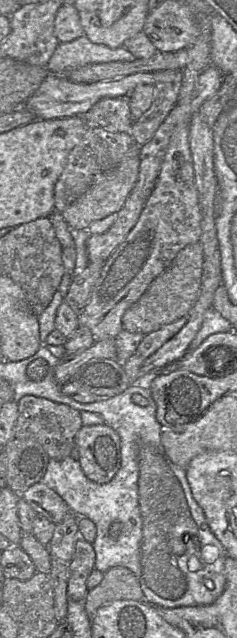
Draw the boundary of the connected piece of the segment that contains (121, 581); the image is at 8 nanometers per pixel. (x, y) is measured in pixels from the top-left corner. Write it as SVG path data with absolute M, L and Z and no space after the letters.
M122 566L110 568L104 573L102 581L88 590L84 605L91 622L101 606L117 600L147 602L137 577Z

